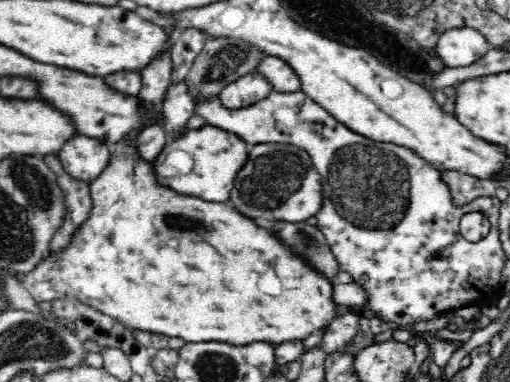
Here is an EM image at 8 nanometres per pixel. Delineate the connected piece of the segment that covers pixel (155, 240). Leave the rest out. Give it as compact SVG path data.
M164 52L158 56L150 66L147 66L141 72L141 90L137 94L137 107L141 115L139 116L139 125L135 129L126 132L125 137L112 144L112 155L106 168L101 172L98 178L89 182L88 188L92 199L92 208L88 216L78 225L78 232L74 231L70 235L70 240L64 248L55 253L45 254L40 262L25 274L22 282L26 290L30 292L35 302L54 302L62 298L71 298L77 300L94 310L117 319L120 324L135 329L157 332L182 338L186 343L205 343L208 341L218 341L220 343L232 343L234 345L245 345L256 341L266 341L270 343L282 343L285 340L305 339L316 328L334 320L334 309L338 304L332 302L332 284L326 282L309 264L305 263L300 256L292 256L286 252L272 236L268 230L256 226L254 222L248 222L244 216L238 214L236 210L226 208L224 204L214 204L214 202L205 201L195 196L186 196L176 192L170 187L162 185L157 178L157 172L154 171L153 162L158 158L158 154L164 150L169 139L165 130L156 122L156 118L162 112L164 98L171 84L171 55L170 52Z

